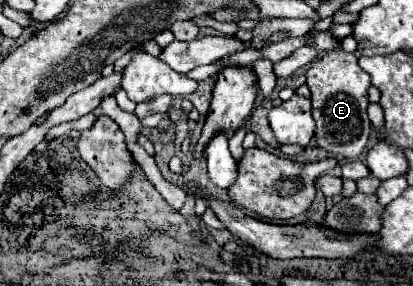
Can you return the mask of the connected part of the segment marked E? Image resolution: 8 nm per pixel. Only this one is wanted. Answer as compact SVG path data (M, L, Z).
M342 49L330 51L316 61L312 61L306 71L306 85L310 89L312 117L316 121L316 145L336 157L356 159L364 151L370 135L370 119L366 115L368 107L368 87L370 75L358 65L354 53L344 53Z

